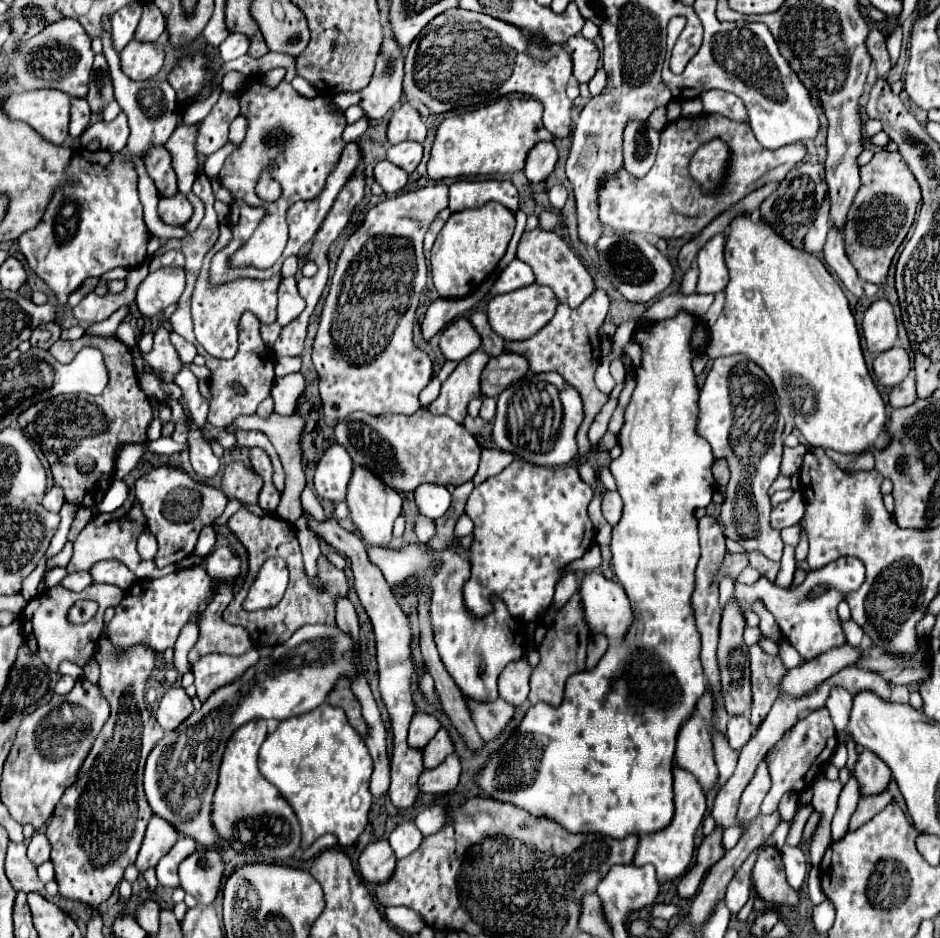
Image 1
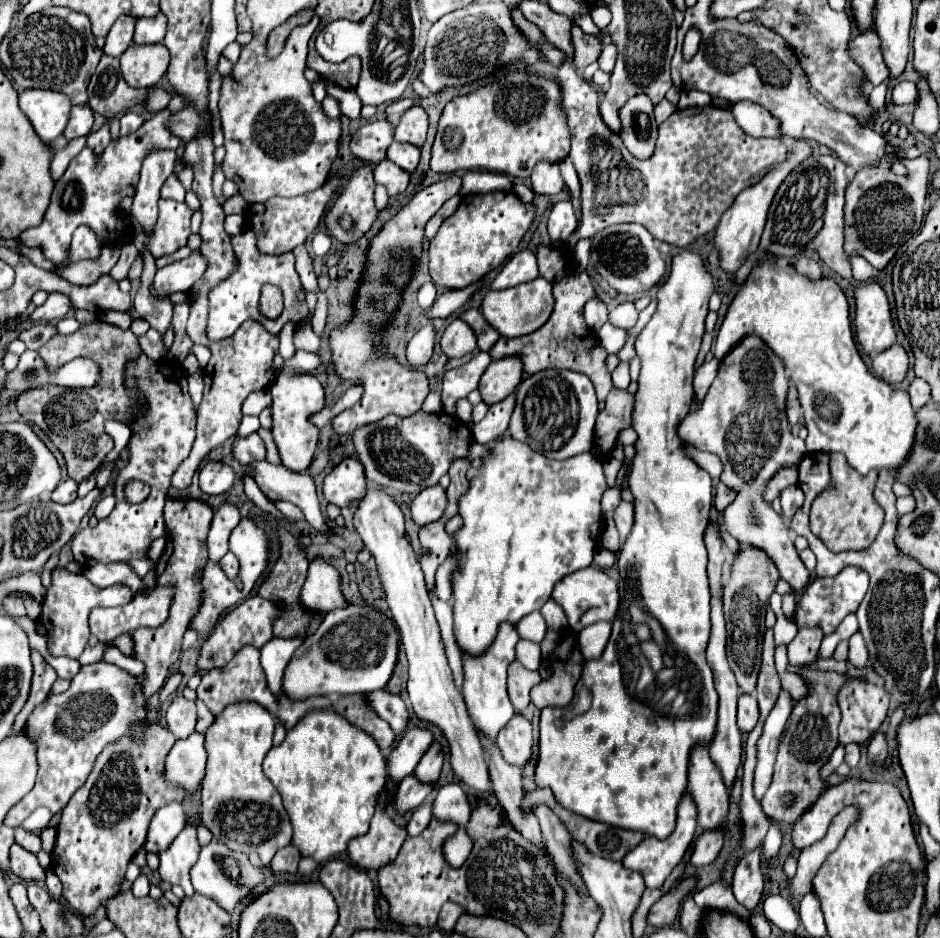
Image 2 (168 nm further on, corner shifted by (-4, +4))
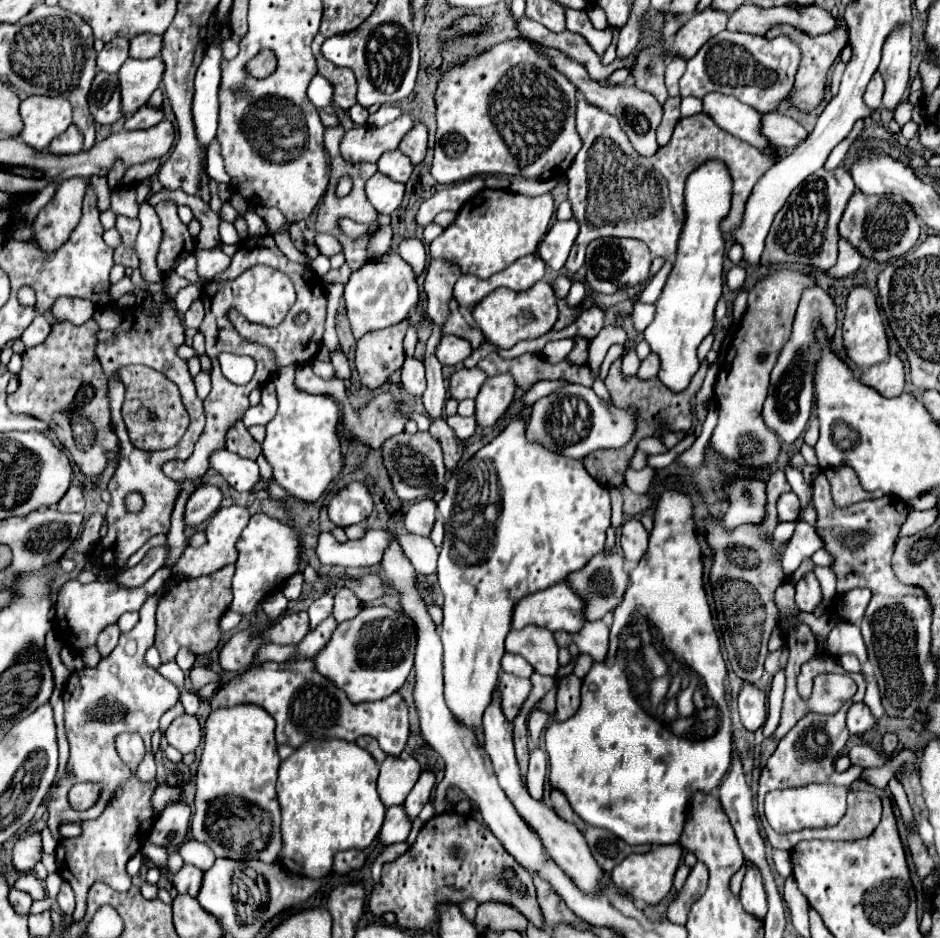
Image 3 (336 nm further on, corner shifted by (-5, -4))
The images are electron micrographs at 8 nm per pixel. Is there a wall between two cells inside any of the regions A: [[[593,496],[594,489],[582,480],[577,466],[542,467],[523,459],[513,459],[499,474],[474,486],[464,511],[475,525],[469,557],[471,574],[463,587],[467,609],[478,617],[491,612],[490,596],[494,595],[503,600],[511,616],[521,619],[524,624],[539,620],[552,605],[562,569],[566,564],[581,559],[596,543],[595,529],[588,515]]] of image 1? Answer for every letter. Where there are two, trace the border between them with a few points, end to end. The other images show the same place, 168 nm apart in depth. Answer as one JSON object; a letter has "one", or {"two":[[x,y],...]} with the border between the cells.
{"A":"one"}

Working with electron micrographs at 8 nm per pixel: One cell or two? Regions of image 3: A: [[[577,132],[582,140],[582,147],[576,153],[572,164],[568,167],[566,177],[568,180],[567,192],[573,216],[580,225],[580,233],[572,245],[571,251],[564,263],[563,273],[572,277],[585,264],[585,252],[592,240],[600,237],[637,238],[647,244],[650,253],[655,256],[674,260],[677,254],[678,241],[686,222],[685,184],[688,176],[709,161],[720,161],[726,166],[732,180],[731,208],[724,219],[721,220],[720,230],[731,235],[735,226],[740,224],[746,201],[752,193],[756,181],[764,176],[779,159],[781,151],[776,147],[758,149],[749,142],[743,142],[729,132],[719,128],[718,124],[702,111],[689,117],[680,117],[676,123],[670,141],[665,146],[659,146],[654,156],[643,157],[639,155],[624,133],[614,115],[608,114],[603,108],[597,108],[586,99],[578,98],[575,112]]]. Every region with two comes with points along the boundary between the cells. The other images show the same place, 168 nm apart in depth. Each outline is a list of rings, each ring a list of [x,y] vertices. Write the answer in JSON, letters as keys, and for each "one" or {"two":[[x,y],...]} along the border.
{"A":"one"}

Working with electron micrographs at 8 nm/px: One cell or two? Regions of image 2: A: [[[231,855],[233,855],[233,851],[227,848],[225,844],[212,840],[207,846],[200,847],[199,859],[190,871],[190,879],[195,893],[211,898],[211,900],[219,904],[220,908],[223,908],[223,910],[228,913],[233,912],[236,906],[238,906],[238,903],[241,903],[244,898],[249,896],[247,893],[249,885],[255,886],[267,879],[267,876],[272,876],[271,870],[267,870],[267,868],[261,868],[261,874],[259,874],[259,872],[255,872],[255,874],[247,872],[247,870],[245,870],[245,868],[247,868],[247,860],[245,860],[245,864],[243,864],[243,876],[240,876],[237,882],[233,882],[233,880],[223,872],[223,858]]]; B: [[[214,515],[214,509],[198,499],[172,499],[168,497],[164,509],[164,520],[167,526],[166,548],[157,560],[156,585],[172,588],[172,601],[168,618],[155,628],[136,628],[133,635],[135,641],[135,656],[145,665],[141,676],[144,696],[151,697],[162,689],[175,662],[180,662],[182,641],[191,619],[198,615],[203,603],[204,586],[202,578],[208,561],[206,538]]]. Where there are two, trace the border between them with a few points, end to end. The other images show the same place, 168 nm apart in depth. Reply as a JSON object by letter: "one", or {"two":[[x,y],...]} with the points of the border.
{"A":"one","B":"one"}

